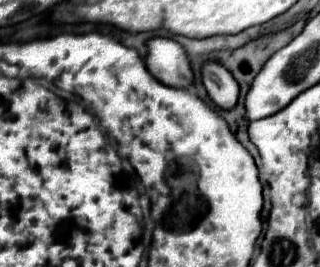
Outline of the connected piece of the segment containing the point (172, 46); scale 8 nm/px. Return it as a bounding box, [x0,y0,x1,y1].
[146,36,192,88]

